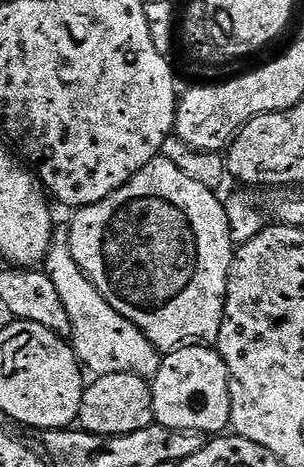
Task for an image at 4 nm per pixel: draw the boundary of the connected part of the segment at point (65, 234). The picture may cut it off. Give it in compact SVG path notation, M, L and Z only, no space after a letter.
M56 227L51 234L51 245L47 251L45 271L53 286L57 286L57 294L61 294L61 302L65 306L65 314L71 323L69 343L75 349L75 356L80 365L92 377L109 374L137 374L143 380L150 381L159 369L161 353L158 348L145 338L145 334L129 318L117 314L109 302L93 286L93 282L77 266L71 253L70 227Z

